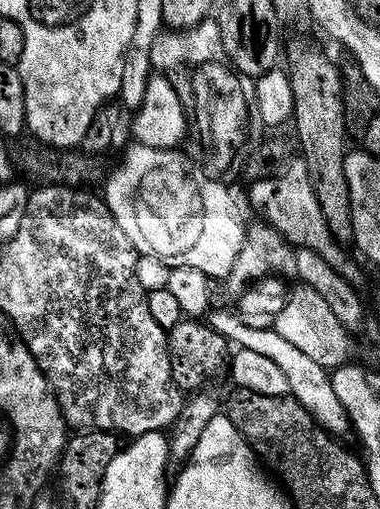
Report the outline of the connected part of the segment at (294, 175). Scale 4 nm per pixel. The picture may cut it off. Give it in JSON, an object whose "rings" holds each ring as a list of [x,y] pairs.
{"rings":[[[301,157],[291,158],[278,174],[271,175],[268,179],[257,179],[249,184],[248,190],[251,205],[262,214],[259,216],[276,228],[287,243],[298,249],[316,252],[320,257],[324,257],[324,261],[328,261],[328,265],[332,265],[332,269],[336,269],[336,273],[340,273],[340,277],[344,277],[344,281],[361,284],[359,260],[346,255],[347,248],[338,243],[336,237],[332,237],[332,229],[328,229],[324,213],[320,213],[320,204],[316,201],[316,193],[312,193],[312,181],[308,181],[308,169]]]}

